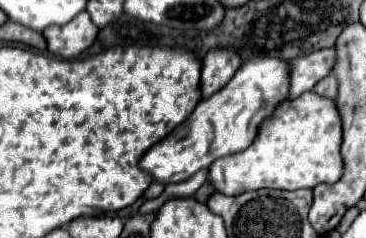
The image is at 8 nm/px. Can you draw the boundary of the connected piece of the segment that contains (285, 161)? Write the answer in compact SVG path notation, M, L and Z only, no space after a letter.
M310 91L292 99L290 103L288 101L282 103L276 115L264 121L258 137L246 151L216 159L210 167L210 181L224 195L240 195L250 189L296 191L296 189L314 189L320 183L336 183L344 173L340 143L342 143L342 123L340 123L340 113L336 111L336 101L324 99L314 91Z

